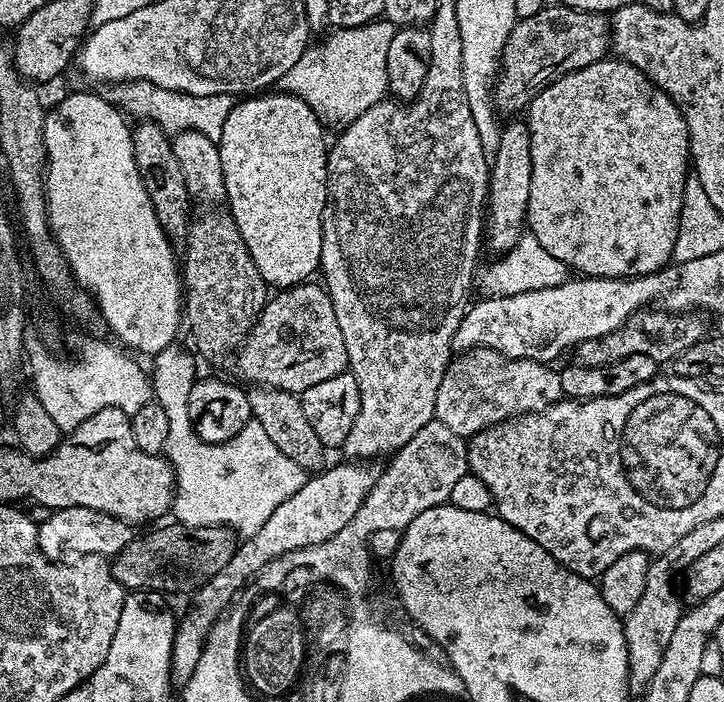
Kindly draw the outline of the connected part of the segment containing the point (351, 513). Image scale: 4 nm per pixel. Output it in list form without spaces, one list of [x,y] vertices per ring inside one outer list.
[[[368,462],[344,463],[348,464],[336,464],[333,468],[328,466],[309,475],[305,479],[302,490],[294,490],[294,494],[290,494],[290,498],[286,498],[286,502],[282,502],[282,506],[278,506],[278,510],[274,510],[274,514],[270,514],[270,518],[266,518],[266,522],[262,526],[262,530],[258,530],[258,534],[241,539],[236,545],[236,553],[230,558],[230,562],[226,562],[226,566],[222,566],[222,570],[218,570],[218,574],[214,574],[214,578],[210,578],[210,582],[206,582],[201,588],[196,589],[191,597],[191,600],[193,599],[192,609],[185,616],[181,615],[176,622],[176,647],[172,654],[173,681],[187,682],[192,677],[194,666],[198,666],[200,651],[204,649],[204,639],[208,637],[208,631],[224,615],[241,589],[252,581],[268,563],[278,559],[282,554],[302,550],[306,546],[314,546],[319,549],[322,542],[334,538],[334,534],[338,534],[338,530],[342,530],[342,526],[346,526],[358,514],[359,507],[366,502],[366,498],[376,482],[378,472],[377,469],[372,469],[373,465]]]

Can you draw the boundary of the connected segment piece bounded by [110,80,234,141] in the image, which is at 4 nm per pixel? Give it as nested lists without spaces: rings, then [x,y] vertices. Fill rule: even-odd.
[[[133,80],[115,85],[111,92],[112,103],[127,113],[129,117],[136,116],[137,121],[149,120],[154,122],[163,132],[169,134],[197,132],[198,134],[206,134],[206,138],[215,141],[220,138],[226,116],[230,114],[234,105],[233,97],[229,94],[191,96],[190,94],[159,88],[153,84],[148,84],[144,80]]]

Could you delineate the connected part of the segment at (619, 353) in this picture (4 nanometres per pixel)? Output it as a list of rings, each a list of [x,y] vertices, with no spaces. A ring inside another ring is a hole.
[[[649,306],[630,317],[618,330],[606,334],[603,338],[590,338],[586,342],[576,345],[574,355],[579,363],[586,368],[601,370],[609,364],[617,364],[619,360],[628,360],[630,354],[646,354],[646,358],[654,358],[657,362],[675,361],[687,348],[694,346],[694,342],[703,340],[706,335],[704,324],[699,315],[687,312],[669,312],[660,306]]]

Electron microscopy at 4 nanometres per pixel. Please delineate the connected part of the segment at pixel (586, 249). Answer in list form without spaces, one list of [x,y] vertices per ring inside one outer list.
[[[605,58],[582,70],[574,70],[565,76],[558,76],[532,99],[526,109],[526,123],[530,130],[530,202],[528,203],[527,231],[548,253],[554,254],[573,273],[585,276],[605,276],[623,280],[629,276],[645,276],[668,267],[680,229],[680,211],[684,205],[684,187],[690,175],[690,149],[688,127],[680,105],[674,103],[663,90],[642,70],[619,58]]]

